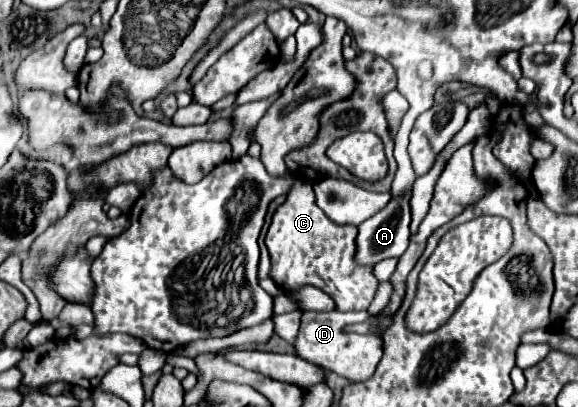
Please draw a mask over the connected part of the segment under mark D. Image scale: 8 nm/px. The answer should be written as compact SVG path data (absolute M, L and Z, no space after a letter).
M304 312L302 314L302 324L300 324L300 332L294 344L294 350L300 358L328 368L332 372L336 372L338 376L344 376L350 382L366 382L383 355L383 338L378 334L356 334L352 332L348 326L350 324L360 324L364 320L368 320L370 314L368 312Z

